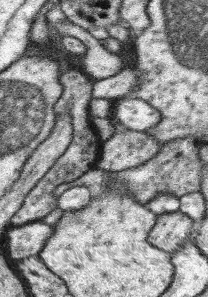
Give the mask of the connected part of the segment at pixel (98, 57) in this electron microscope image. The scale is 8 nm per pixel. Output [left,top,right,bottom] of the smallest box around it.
[51,20,123,80]

